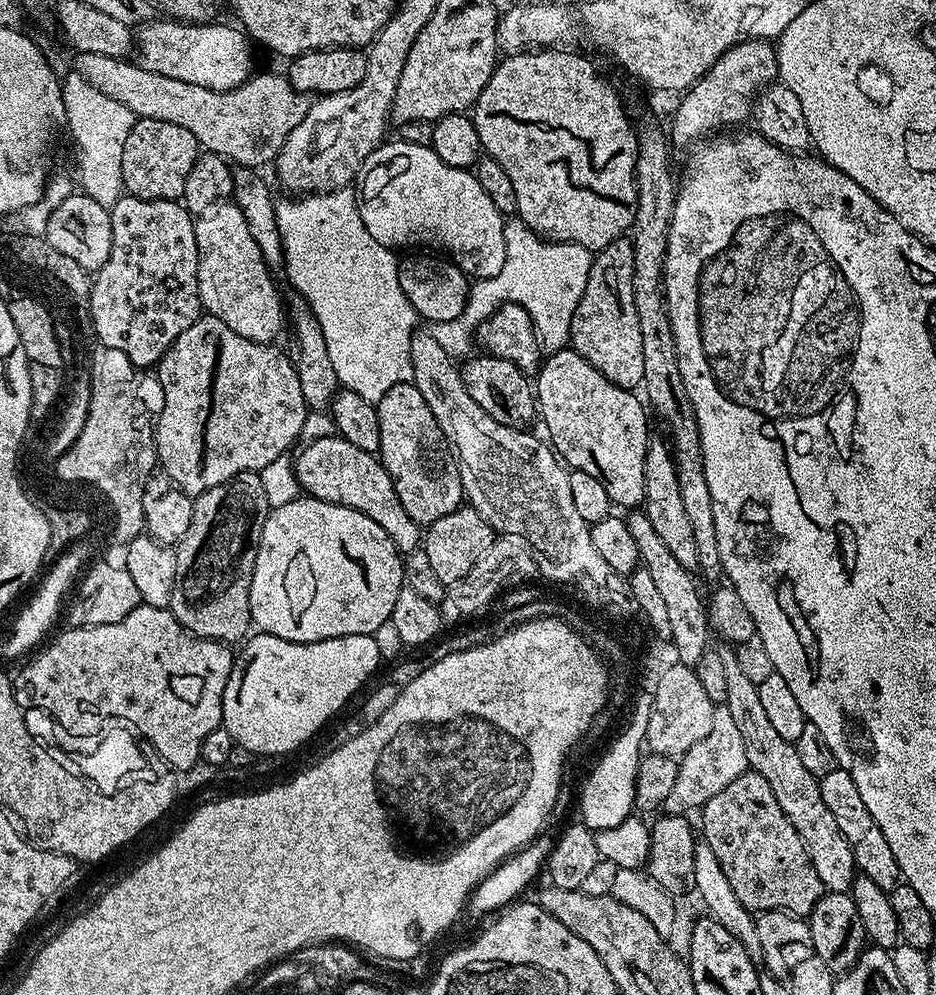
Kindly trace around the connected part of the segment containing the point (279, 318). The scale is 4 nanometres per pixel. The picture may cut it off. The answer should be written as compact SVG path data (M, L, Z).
M234 202L216 205L207 216L196 220L196 241L200 251L198 290L203 311L217 316L234 334L242 334L250 342L272 344L280 327L285 327L286 312L268 274L270 265L262 250L258 250L258 242L254 242L242 210Z

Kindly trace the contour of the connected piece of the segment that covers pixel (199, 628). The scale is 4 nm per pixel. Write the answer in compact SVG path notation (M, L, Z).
M240 472L234 478L195 497L190 527L186 534L182 534L180 543L175 545L176 573L170 605L174 618L186 631L193 632L204 640L219 640L229 646L235 645L235 640L243 641L249 635L253 627L250 614L250 582L254 574L262 526L269 511L266 489L262 487L262 478L255 472Z

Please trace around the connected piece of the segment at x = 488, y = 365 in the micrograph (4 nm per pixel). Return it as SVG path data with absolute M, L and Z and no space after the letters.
M479 354L472 356L465 364L459 365L460 377L466 386L466 394L494 418L494 422L502 422L502 426L524 430L529 427L528 423L538 416L538 405L534 391L533 381L529 373L524 372L514 362L505 360L494 355Z

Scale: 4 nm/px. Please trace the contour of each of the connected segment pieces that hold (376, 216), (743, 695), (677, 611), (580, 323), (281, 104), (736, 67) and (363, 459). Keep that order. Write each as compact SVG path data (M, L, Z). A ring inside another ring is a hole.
M408 140L388 143L381 143L364 159L358 177L360 217L366 230L370 230L370 238L393 250L408 248L411 244L429 244L432 247L429 249L447 254L453 264L476 280L494 278L499 274L502 262L506 262L506 217L495 209L494 202L490 202L490 197L486 195L486 190L482 190L475 175L467 168L446 166L446 162L442 162L442 158L438 158L438 154L427 143L411 144Z
M721 647L719 654L726 670L726 698L723 707L730 710L734 723L742 733L742 742L746 742L749 769L766 778L778 806L782 806L782 814L786 814L786 818L790 818L790 826L798 830L798 838L802 838L802 846L806 846L806 854L810 854L810 862L814 870L818 870L818 878L822 878L825 889L829 893L847 893L858 875L858 869L846 838L842 838L838 830L838 822L834 822L834 814L830 814L826 802L822 802L819 779L810 774L810 770L806 770L806 765L798 759L796 745L786 742L786 738L774 731L758 699L757 684L750 682L750 678L746 678L746 674L742 674L738 667L735 647Z
M643 510L629 511L626 519L630 526L630 534L638 545L642 566L650 574L650 579L655 582L665 602L672 634L670 646L676 650L675 659L681 664L694 666L698 658L702 658L702 654L710 648L708 644L710 629L705 597L700 597L700 592L696 589L696 580L692 577L693 573L684 568L678 562L678 558L674 558L674 554L670 554L670 550L663 545L662 538L658 538L654 526L650 526L650 518Z
M621 238L610 242L610 246L595 253L592 269L586 282L586 290L578 302L570 322L568 339L572 351L577 352L594 370L598 370L607 380L619 388L636 390L644 383L642 370L642 330L638 330L638 310L634 310L634 250L631 239Z
M89 52L79 53L75 58L74 68L82 79L102 94L122 103L137 118L174 122L174 126L190 130L201 149L217 152L241 168L260 170L263 164L271 165L282 150L290 130L302 122L310 107L309 97L294 90L284 74L256 74L234 90L219 92L206 86L190 86L190 82L178 82L178 78L154 74L128 58L119 60Z
M750 38L724 52L722 58L683 96L672 120L671 141L691 145L713 132L741 125L754 110L756 96L778 77L777 47L766 38Z
M338 434L319 436L317 440L308 440L305 445L300 457L295 457L294 467L297 482L311 499L325 500L366 514L366 518L378 522L378 526L390 534L390 542L394 542L401 554L417 551L421 547L421 525L406 514L406 506L402 506L398 490L394 490L394 482L390 482L390 474L373 453L358 450L358 446L346 442Z

